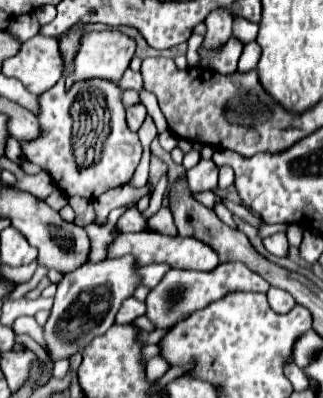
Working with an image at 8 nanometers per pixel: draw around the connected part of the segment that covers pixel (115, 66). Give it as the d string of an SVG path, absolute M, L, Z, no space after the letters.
M94 30L84 34L80 38L78 54L74 56L74 72L66 78L66 90L70 90L74 82L84 82L90 78L118 82L134 56L134 48L136 48L136 42L118 30Z

